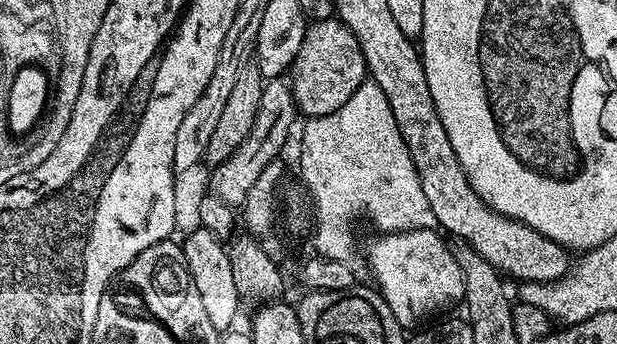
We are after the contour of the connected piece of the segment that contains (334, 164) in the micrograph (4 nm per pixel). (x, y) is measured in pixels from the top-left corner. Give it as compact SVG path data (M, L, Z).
M366 78L360 86L355 90L355 94L351 94L351 98L342 100L340 106L331 114L323 114L322 116L314 116L304 121L309 127L309 132L303 130L304 147L304 170L305 176L312 184L309 195L312 199L312 207L315 209L315 232L317 237L314 238L313 244L316 255L326 256L332 260L350 259L349 255L353 252L353 236L349 233L349 223L352 222L353 216L366 216L371 223L378 229L381 234L392 234L395 232L414 232L417 228L432 229L437 224L435 214L431 210L431 202L427 202L427 194L423 194L423 186L419 186L419 174L415 170L415 162L411 162L411 154L407 150L407 142L403 142L403 134L399 134L399 130L395 126L395 114L391 114L391 106L387 103L387 94L383 94L383 90L379 90L379 86L372 78Z

